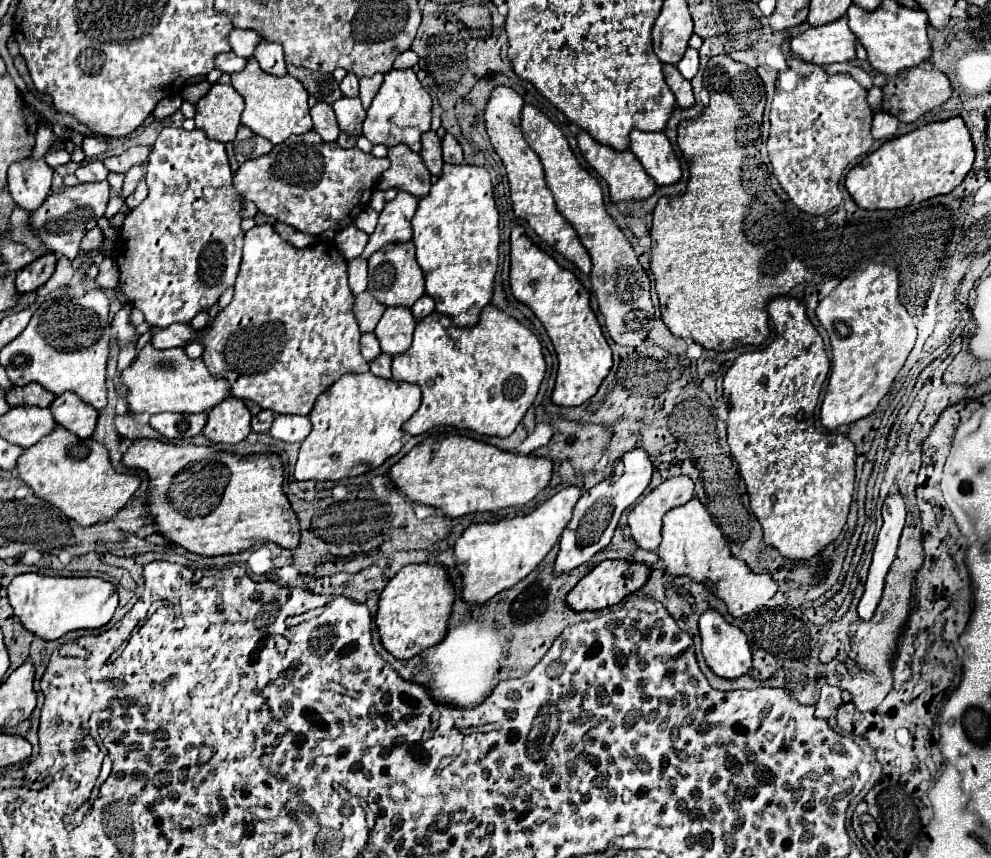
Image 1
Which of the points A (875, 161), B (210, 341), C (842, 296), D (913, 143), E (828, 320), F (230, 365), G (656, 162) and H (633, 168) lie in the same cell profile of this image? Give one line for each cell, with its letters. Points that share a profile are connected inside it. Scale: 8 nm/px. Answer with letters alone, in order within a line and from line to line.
A D
B F
C E
G
H

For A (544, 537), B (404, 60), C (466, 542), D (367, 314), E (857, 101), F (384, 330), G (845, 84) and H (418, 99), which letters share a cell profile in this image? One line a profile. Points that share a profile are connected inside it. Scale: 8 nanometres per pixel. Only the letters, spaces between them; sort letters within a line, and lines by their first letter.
A C
B
D
E G
F
H

